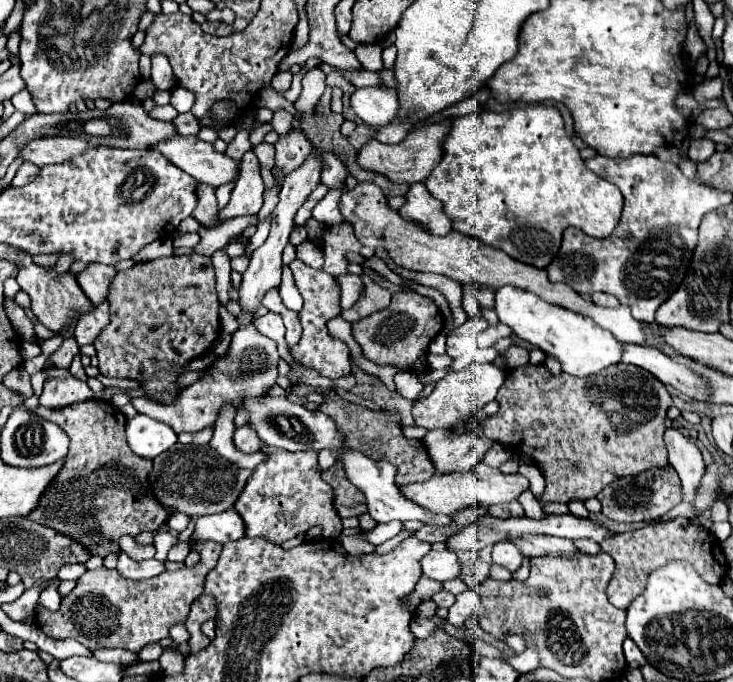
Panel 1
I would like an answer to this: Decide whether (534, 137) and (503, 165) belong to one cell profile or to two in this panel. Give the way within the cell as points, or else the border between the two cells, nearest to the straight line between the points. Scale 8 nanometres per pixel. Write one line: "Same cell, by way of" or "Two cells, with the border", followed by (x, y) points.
Same cell, by way of (525, 134)

